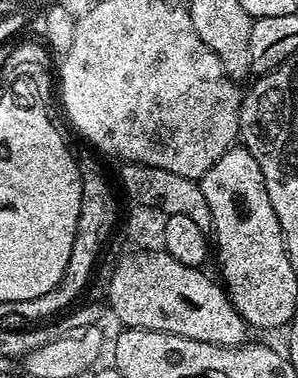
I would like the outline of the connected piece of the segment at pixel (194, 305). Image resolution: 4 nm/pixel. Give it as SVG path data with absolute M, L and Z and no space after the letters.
M164 250L130 251L119 258L110 276L110 308L123 329L171 332L225 348L237 348L247 339L246 321L232 306L225 287L215 277L214 281L205 276L202 268L176 262L176 258Z

